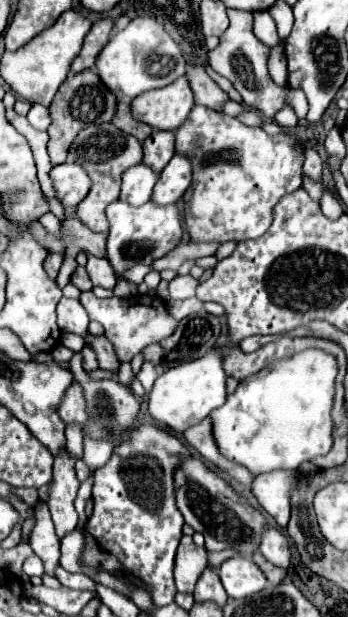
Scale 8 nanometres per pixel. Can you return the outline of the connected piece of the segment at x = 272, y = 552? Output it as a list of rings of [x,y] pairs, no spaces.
[[[268,527],[266,533],[262,535],[260,553],[276,567],[282,567],[282,569],[290,567],[290,545],[288,545],[288,539],[280,531],[276,531],[274,527]]]

